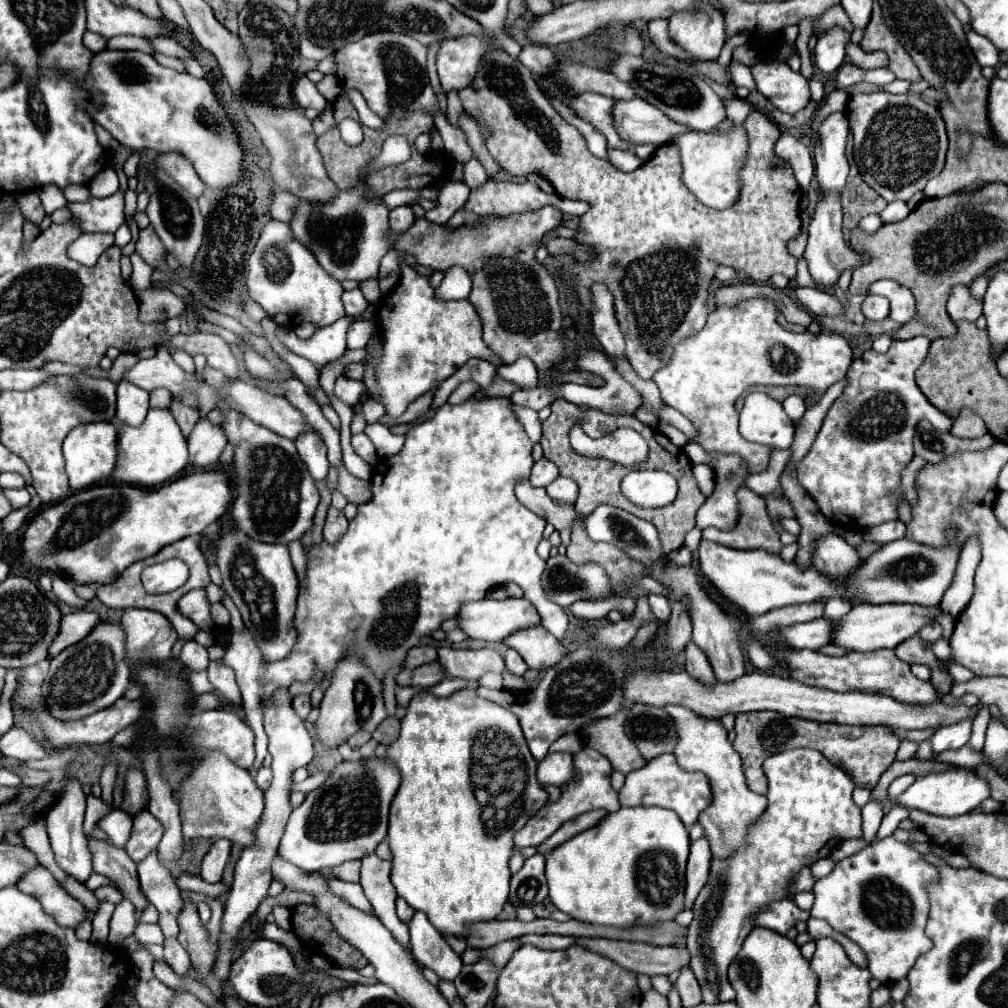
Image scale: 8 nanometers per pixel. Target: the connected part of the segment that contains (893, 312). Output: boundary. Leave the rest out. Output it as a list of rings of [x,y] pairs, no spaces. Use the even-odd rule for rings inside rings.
[[[876,281],[868,293],[884,295],[890,301],[890,319],[894,319],[900,325],[910,323],[916,317],[916,303],[912,293],[898,285],[896,281]]]

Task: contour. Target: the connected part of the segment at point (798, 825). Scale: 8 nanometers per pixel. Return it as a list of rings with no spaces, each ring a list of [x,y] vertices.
[[[790,749],[790,751],[782,751],[782,753],[776,753],[772,757],[768,757],[764,761],[764,773],[768,777],[768,793],[766,793],[766,799],[768,799],[768,807],[764,811],[764,815],[760,819],[756,819],[750,829],[748,829],[748,835],[742,843],[740,849],[736,849],[728,859],[712,859],[712,867],[710,867],[710,877],[706,881],[706,885],[702,887],[700,895],[696,897],[694,901],[694,921],[688,925],[688,949],[690,949],[690,969],[694,971],[700,987],[702,987],[702,997],[704,997],[704,1003],[722,1003],[722,1001],[734,1001],[734,989],[730,987],[728,983],[728,977],[726,977],[726,971],[728,971],[728,965],[730,961],[734,959],[734,955],[740,951],[742,947],[742,941],[746,939],[746,935],[752,931],[754,927],[754,917],[756,913],[774,903],[774,901],[782,901],[782,899],[790,899],[792,897],[792,883],[796,879],[796,875],[800,873],[802,867],[810,867],[812,863],[816,863],[818,859],[826,857],[826,853],[840,841],[844,839],[858,839],[862,837],[862,819],[860,819],[860,807],[854,805],[852,801],[852,789],[854,789],[854,783],[850,779],[848,773],[844,773],[842,769],[838,769],[836,765],[832,765],[820,751],[814,751],[814,749]]]

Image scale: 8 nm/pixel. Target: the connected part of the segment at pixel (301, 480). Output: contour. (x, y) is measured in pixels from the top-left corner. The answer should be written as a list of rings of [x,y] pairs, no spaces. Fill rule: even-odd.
[[[218,401],[216,409],[222,411],[222,431],[228,443],[234,447],[234,489],[236,497],[230,503],[230,521],[248,537],[262,543],[288,545],[300,539],[310,527],[320,493],[312,481],[306,465],[298,457],[294,441],[272,433],[270,429],[242,417],[236,409],[230,409],[226,401]]]

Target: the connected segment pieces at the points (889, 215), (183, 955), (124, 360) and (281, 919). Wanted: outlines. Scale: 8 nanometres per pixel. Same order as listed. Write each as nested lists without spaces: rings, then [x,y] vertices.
[[[894,201],[894,203],[888,203],[884,211],[880,211],[880,219],[884,225],[890,225],[890,223],[898,223],[902,219],[906,219],[910,213],[910,207],[904,203],[904,201]]]
[[[166,939],[164,941],[164,957],[166,957],[166,963],[178,975],[184,975],[188,971],[188,967],[190,967],[190,957],[176,939]]]
[[[122,353],[122,355],[118,355],[116,361],[114,361],[114,365],[112,365],[112,369],[110,369],[110,379],[118,381],[122,377],[122,373],[126,369],[130,369],[132,365],[136,365],[138,361],[140,361],[140,357],[134,355],[134,353]]]
[[[276,906],[273,909],[273,914],[275,915],[276,924],[278,924],[280,927],[282,927],[286,931],[292,930],[291,910],[282,906]]]

